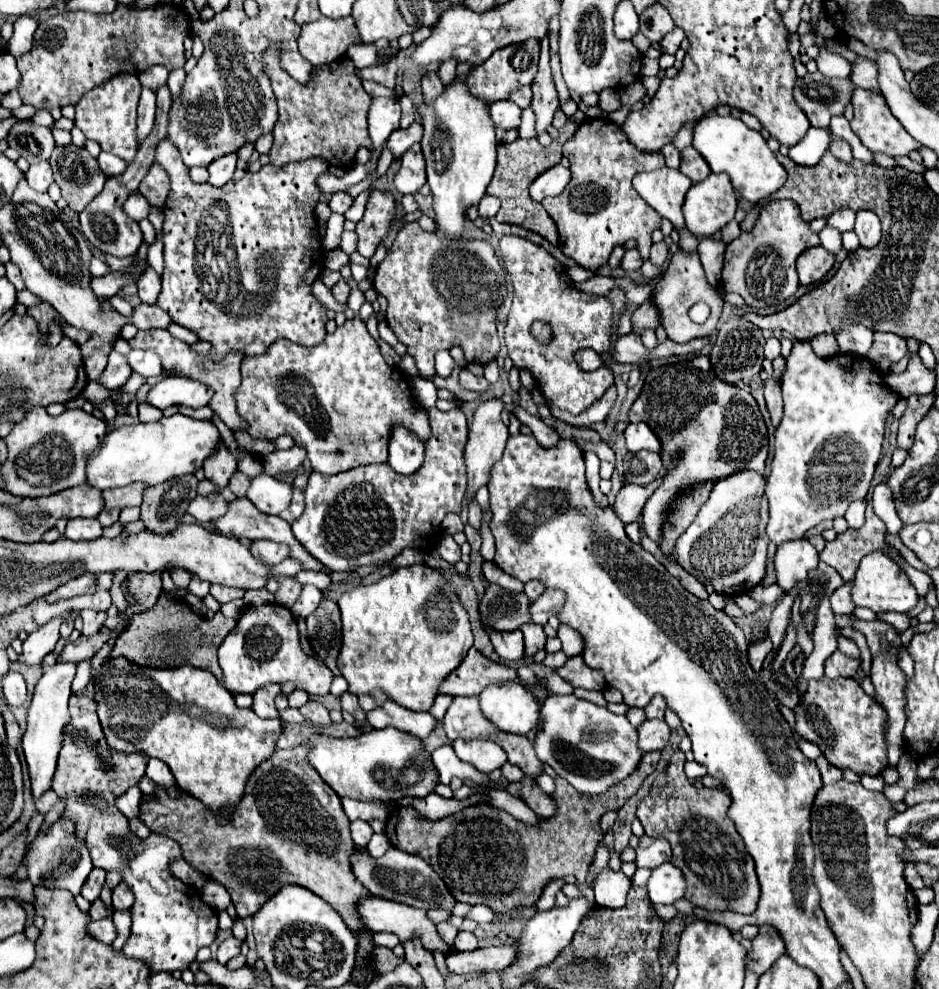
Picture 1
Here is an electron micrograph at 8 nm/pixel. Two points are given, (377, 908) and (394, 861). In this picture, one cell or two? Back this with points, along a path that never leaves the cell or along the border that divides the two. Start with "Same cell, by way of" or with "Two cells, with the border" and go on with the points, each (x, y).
Two cells, with the border (371, 896), (405, 903), (413, 908), (425, 909), (427, 912)

